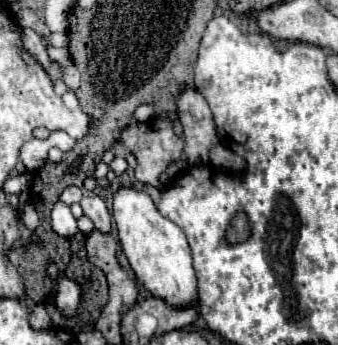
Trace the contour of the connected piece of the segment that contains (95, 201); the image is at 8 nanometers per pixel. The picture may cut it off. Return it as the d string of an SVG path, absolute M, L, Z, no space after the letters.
M85 194L79 204L81 204L85 216L89 216L95 222L97 230L101 230L103 234L111 234L111 214L107 212L107 206L99 196Z

